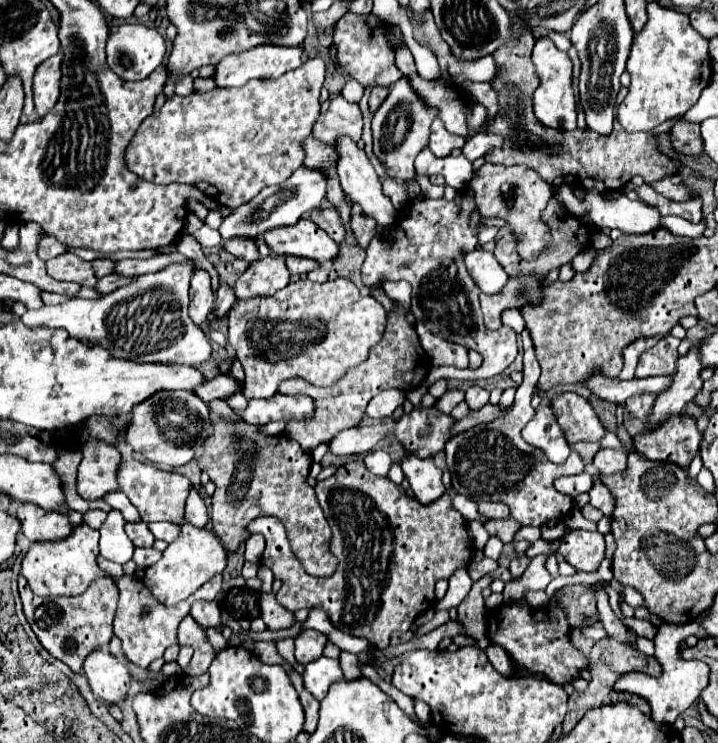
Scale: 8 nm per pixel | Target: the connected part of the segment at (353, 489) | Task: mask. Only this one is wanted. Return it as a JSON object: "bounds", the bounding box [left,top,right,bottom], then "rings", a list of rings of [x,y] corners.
{"bounds":[248,461,472,649],"rings":[[[352,461],[336,469],[336,473],[316,483],[316,499],[324,509],[324,515],[332,527],[332,541],[338,541],[338,569],[332,577],[312,577],[300,567],[300,561],[292,553],[284,525],[276,517],[260,517],[248,525],[250,533],[262,533],[266,537],[266,551],[262,565],[270,567],[274,577],[282,581],[282,589],[276,599],[288,609],[298,611],[302,607],[324,607],[330,613],[334,625],[342,631],[368,639],[370,649],[386,649],[394,631],[408,631],[418,615],[434,605],[434,585],[440,579],[448,579],[456,569],[468,567],[472,561],[472,541],[466,533],[466,519],[454,509],[450,491],[436,503],[424,507],[416,499],[408,497],[388,477],[372,475],[362,461]]]}

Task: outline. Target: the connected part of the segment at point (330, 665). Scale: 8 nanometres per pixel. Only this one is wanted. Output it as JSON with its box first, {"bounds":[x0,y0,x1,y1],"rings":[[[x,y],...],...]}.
{"bounds":[304,657,344,701],"rings":[[[320,657],[320,659],[304,665],[304,685],[318,701],[322,701],[326,697],[330,685],[340,679],[344,679],[344,675],[342,675],[342,669],[336,659]]]}

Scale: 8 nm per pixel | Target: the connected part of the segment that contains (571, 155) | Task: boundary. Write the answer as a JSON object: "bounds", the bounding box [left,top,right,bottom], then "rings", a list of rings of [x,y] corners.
{"bounds":[486,33,678,191],"rings":[[[524,33],[518,41],[510,41],[494,53],[498,63],[498,75],[492,87],[500,93],[500,111],[488,125],[488,133],[498,133],[504,137],[502,149],[492,149],[486,153],[486,161],[502,165],[526,165],[538,171],[548,183],[562,185],[590,185],[598,189],[618,191],[634,175],[640,175],[646,183],[658,181],[664,175],[672,175],[678,169],[678,161],[664,157],[650,133],[626,133],[615,119],[610,135],[598,135],[592,131],[556,131],[542,125],[532,111],[532,93],[538,87],[538,73],[530,59],[534,37]]]}

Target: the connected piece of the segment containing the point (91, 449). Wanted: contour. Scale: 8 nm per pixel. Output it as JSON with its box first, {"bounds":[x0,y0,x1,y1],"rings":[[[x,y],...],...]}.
{"bounds":[78,439,122,499],"rings":[[[88,439],[82,445],[82,463],[78,467],[78,493],[82,499],[102,499],[110,491],[120,491],[116,473],[122,455],[116,447]]]}

